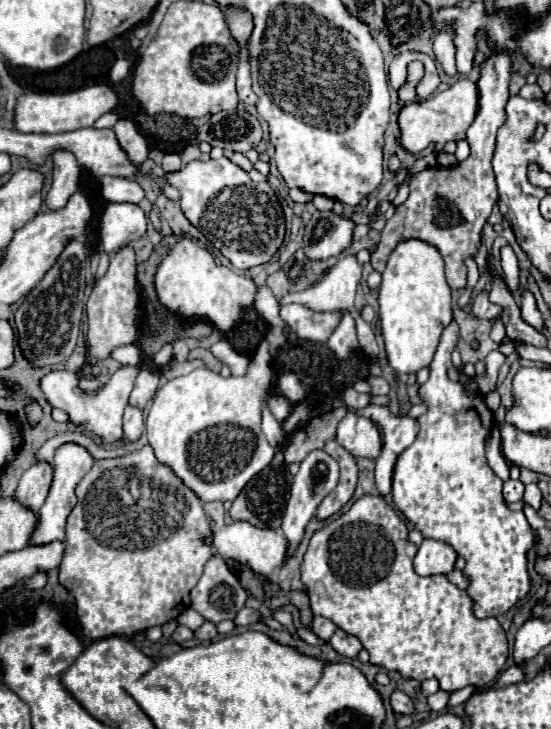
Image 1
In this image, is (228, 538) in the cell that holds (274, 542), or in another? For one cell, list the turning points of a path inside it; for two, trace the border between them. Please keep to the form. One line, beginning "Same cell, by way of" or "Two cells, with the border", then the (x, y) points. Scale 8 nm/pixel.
Same cell, by way of (251, 544)

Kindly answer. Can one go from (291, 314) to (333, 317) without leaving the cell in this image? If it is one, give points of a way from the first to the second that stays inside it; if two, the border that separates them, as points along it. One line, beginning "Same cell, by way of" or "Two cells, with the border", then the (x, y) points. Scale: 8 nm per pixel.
Same cell, by way of (302, 318), (318, 328)

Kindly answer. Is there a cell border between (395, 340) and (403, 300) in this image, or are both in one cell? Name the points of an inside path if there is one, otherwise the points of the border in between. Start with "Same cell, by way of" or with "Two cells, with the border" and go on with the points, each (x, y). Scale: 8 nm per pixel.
Same cell, by way of (394, 329)

